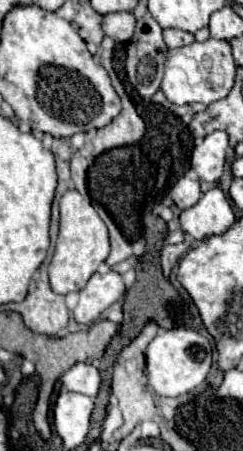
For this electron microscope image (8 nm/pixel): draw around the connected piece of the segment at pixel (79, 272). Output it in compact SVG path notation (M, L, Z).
M68 190L60 198L60 234L56 240L56 250L50 262L50 286L56 294L78 292L88 284L88 278L98 270L98 266L108 258L108 228L102 218L92 208L90 200L86 200L78 190Z

